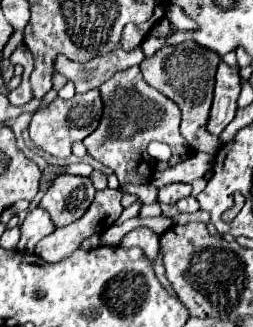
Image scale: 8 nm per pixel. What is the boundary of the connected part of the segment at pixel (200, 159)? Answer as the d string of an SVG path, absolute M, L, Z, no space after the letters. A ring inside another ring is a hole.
M196 153L192 155L188 161L168 167L166 171L156 171L152 185L154 187L162 187L166 183L176 183L176 181L184 181L184 183L192 183L196 179L200 179L206 171L212 169L212 161L214 157L208 153Z

